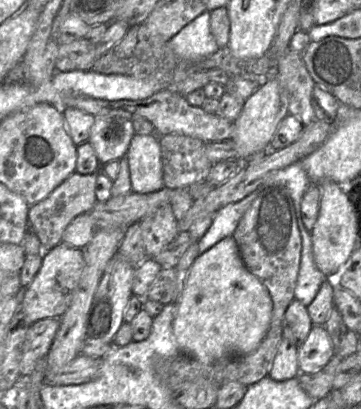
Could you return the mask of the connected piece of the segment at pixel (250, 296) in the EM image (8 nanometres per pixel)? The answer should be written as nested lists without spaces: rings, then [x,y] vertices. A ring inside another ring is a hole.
[[[233,236],[223,238],[197,257],[176,303],[176,343],[181,353],[203,364],[255,351],[268,332],[273,309],[267,288],[245,267]]]

